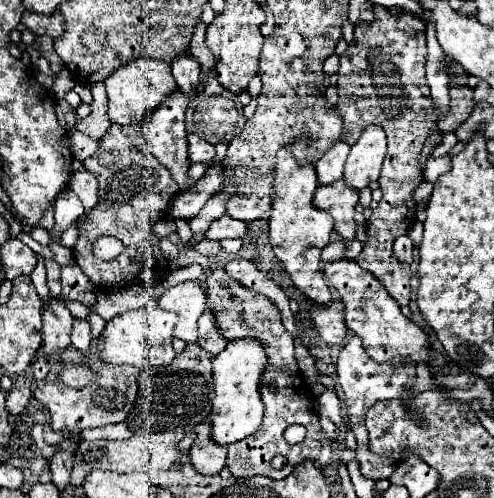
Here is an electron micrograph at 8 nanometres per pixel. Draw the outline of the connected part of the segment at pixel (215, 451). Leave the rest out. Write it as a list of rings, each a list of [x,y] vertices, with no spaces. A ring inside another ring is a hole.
[[[199,423],[195,427],[197,439],[191,447],[191,465],[203,473],[203,475],[219,475],[225,467],[227,449],[219,449],[217,445],[211,445],[211,439],[207,437],[207,423]]]

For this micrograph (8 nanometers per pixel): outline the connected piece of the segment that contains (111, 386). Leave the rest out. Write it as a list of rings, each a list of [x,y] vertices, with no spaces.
[[[99,337],[91,341],[91,353],[83,357],[85,363],[93,367],[97,375],[89,385],[85,385],[83,389],[67,387],[63,385],[63,381],[59,381],[57,371],[51,369],[51,373],[45,379],[45,387],[39,387],[35,391],[35,399],[41,401],[51,411],[51,427],[55,431],[79,435],[83,429],[121,423],[125,421],[125,417],[131,413],[135,405],[135,397],[139,393],[139,387],[137,387],[139,371],[127,365],[103,365],[103,361],[99,361],[99,355],[95,355],[95,345],[99,345]]]

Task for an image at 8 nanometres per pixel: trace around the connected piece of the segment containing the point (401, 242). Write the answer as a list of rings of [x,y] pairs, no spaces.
[[[401,235],[395,243],[393,243],[393,253],[397,257],[399,263],[411,265],[413,263],[413,241],[407,235]]]

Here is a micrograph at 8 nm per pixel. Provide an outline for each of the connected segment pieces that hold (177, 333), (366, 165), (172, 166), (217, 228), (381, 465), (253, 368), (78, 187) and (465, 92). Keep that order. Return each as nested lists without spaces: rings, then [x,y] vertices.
[[[185,281],[185,283],[173,285],[161,295],[157,307],[167,309],[179,317],[173,329],[173,337],[185,343],[195,343],[195,325],[197,325],[197,319],[205,313],[203,285],[199,285],[197,281]]]
[[[377,125],[367,127],[349,151],[349,157],[345,163],[347,187],[361,191],[371,181],[377,181],[385,153],[387,153],[385,131]]]
[[[181,91],[173,93],[171,97],[167,97],[167,101],[163,101],[163,105],[159,105],[159,109],[155,109],[155,113],[151,113],[149,123],[143,127],[145,139],[149,141],[149,145],[153,147],[153,155],[159,159],[159,163],[163,167],[167,167],[171,171],[171,177],[177,181],[181,191],[193,191],[195,183],[191,183],[187,171],[189,171],[189,151],[187,151],[187,131],[185,131],[185,111],[187,111],[189,99],[183,97]]]
[[[223,215],[221,219],[213,221],[211,227],[209,227],[209,231],[205,233],[205,237],[209,241],[221,241],[225,237],[239,237],[241,239],[245,235],[247,235],[247,223],[237,221],[233,217],[229,217],[229,215]]]
[[[363,435],[363,439],[359,439],[359,447],[357,447],[355,459],[359,461],[359,467],[361,467],[363,477],[373,479],[373,481],[387,479],[395,471],[395,467],[397,467],[391,455],[387,455],[387,457],[375,457],[369,451],[369,447],[365,445],[365,435]]]
[[[231,341],[225,351],[213,357],[213,385],[215,399],[211,409],[211,439],[219,445],[229,445],[241,441],[243,437],[255,433],[259,421],[263,419],[263,401],[259,397],[261,371],[267,365],[265,351],[255,341]]]
[[[77,171],[71,175],[69,181],[69,189],[75,191],[75,195],[81,199],[81,203],[85,205],[85,209],[93,209],[99,203],[99,195],[97,195],[97,177],[89,171]]]
[[[457,87],[451,89],[451,105],[449,111],[445,115],[441,115],[441,119],[437,121],[437,127],[441,133],[451,133],[455,131],[473,111],[473,89],[469,87]]]

